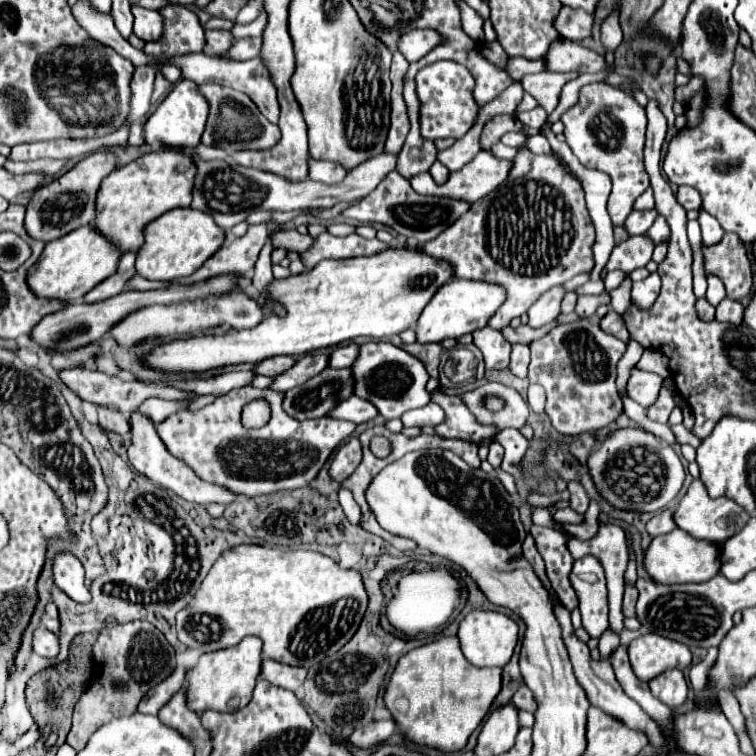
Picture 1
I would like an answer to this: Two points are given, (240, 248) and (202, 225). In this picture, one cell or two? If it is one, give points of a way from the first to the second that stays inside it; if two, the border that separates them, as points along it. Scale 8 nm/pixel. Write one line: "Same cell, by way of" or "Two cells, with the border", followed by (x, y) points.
Two cells, with the border (172, 282), (175, 279), (191, 276), (196, 270), (199, 270), (204, 265), (204, 262), (208, 261), (208, 258), (211, 258), (227, 240)

